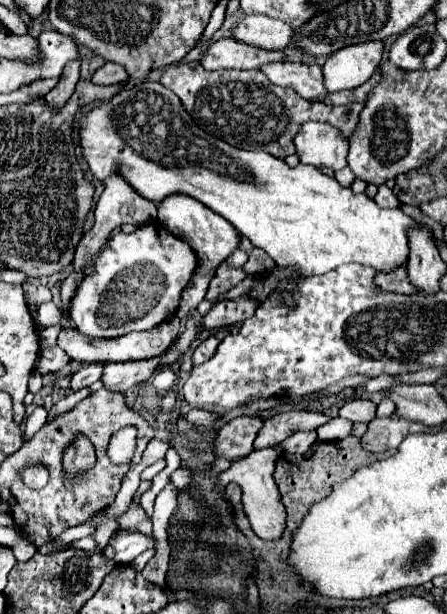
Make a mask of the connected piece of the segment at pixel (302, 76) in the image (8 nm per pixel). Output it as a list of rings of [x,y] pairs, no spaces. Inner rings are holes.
[[[268,63],[262,67],[262,73],[276,85],[296,89],[296,93],[308,101],[330,95],[324,87],[322,67],[316,63]]]

